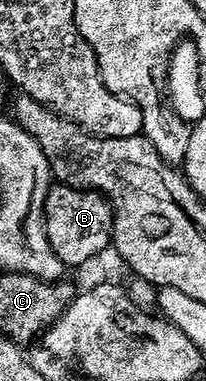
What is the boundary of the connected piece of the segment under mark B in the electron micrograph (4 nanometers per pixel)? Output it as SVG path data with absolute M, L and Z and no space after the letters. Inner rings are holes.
M61 183L51 184L43 207L48 243L66 267L82 265L97 253L109 250L114 235L114 209L106 196L94 189L77 189Z

